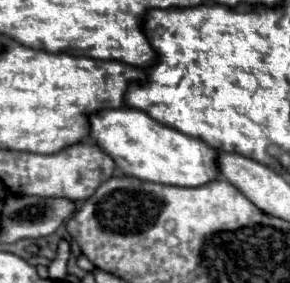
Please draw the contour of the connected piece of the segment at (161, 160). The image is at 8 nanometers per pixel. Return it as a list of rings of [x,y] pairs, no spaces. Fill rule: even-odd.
[[[132,107],[120,109],[102,109],[98,113],[88,113],[90,137],[98,147],[112,157],[116,167],[128,175],[138,177],[140,181],[154,181],[162,185],[180,185],[194,187],[206,185],[218,177],[218,151],[206,145],[202,139],[188,137],[172,127],[166,127],[154,121],[148,113]]]

